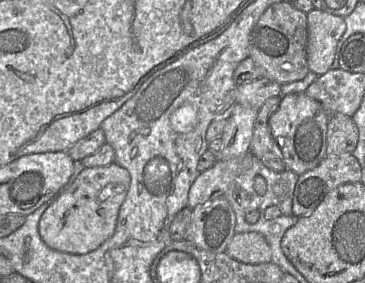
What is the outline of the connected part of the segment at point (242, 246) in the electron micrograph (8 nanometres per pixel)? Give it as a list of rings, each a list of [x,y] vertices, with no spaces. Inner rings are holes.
[[[258,232],[235,233],[225,253],[245,264],[268,263],[272,256],[266,239]]]

